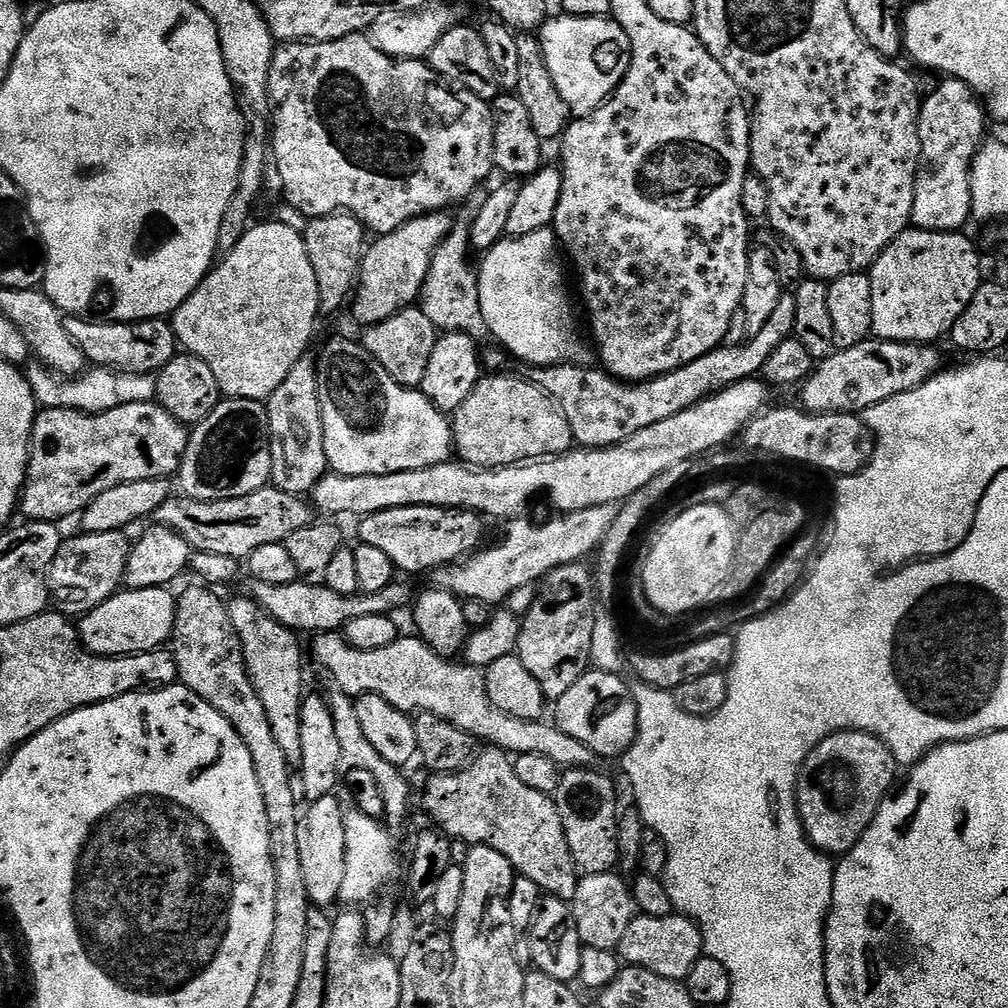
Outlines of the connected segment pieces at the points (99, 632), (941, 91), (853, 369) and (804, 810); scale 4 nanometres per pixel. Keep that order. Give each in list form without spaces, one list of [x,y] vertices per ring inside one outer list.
[[[167,587],[134,588],[121,590],[116,595],[102,602],[85,616],[79,617],[78,635],[80,643],[95,656],[137,656],[143,652],[155,652],[163,649],[172,640],[172,631],[176,625],[175,595],[171,596]]]
[[[951,78],[941,79],[941,84],[932,93],[923,97],[920,106],[920,169],[916,175],[914,190],[914,210],[912,224],[931,232],[954,232],[963,229],[964,223],[969,223],[972,215],[972,199],[970,198],[970,173],[972,159],[985,139],[984,120],[986,109],[975,92],[960,80]]]
[[[869,338],[858,342],[858,346],[850,346],[850,350],[836,350],[833,351],[831,356],[819,361],[815,365],[814,371],[807,380],[804,381],[802,387],[799,389],[800,400],[806,412],[854,412],[857,414],[863,414],[863,412],[870,406],[874,406],[878,402],[886,402],[886,398],[894,398],[894,394],[906,394],[906,390],[914,390],[918,386],[922,386],[927,382],[929,378],[935,376],[937,372],[941,371],[942,364],[940,364],[940,352],[936,349],[936,346],[932,344],[903,344],[897,340],[877,340],[875,338]]]
[[[833,732],[818,742],[796,779],[796,809],[808,841],[825,854],[851,850],[876,816],[880,801],[893,791],[892,768],[892,751],[868,732]]]

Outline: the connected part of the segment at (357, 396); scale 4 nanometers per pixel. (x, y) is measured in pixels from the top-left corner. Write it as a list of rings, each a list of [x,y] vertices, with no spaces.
[[[336,336],[328,340],[316,360],[318,402],[322,410],[322,430],[329,469],[340,476],[362,474],[394,474],[398,470],[422,470],[426,466],[443,464],[453,455],[452,425],[449,417],[439,412],[415,388],[403,388],[364,349],[359,339]]]

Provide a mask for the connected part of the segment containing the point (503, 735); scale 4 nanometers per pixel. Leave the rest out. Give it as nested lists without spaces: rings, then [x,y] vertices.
[[[321,632],[313,639],[316,641],[312,644],[312,656],[332,675],[332,680],[336,683],[333,685],[350,697],[357,698],[369,692],[380,695],[386,702],[405,714],[419,714],[421,712],[438,714],[438,718],[446,718],[446,722],[458,726],[458,730],[466,730],[477,741],[485,740],[483,742],[485,745],[501,748],[503,752],[516,756],[542,754],[542,758],[550,758],[550,762],[559,764],[564,770],[590,768],[597,763],[598,757],[591,750],[582,746],[582,742],[578,742],[578,738],[570,738],[570,734],[557,728],[555,723],[544,724],[543,719],[514,718],[510,714],[498,710],[498,706],[494,706],[494,702],[490,702],[490,698],[486,694],[484,673],[481,669],[472,668],[463,662],[452,664],[456,662],[439,656],[426,641],[420,639],[419,635],[411,635],[401,635],[400,639],[395,640],[390,646],[382,646],[382,650],[358,650],[354,646],[350,646],[340,632]]]

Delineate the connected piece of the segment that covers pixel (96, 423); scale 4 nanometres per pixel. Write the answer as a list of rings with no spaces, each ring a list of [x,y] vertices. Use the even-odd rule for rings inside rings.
[[[137,402],[134,404],[123,404],[114,410],[106,410],[105,412],[79,412],[73,408],[40,408],[36,414],[36,421],[32,423],[32,441],[28,444],[28,473],[24,478],[24,486],[20,493],[18,501],[19,511],[25,512],[29,521],[46,520],[49,522],[61,522],[67,516],[75,517],[83,512],[85,506],[94,498],[98,498],[98,494],[102,494],[102,490],[110,490],[119,484],[126,482],[142,482],[143,480],[163,480],[172,478],[180,471],[180,463],[184,457],[184,451],[188,445],[189,429],[185,425],[179,424],[176,419],[165,408],[161,408],[155,402]]]

